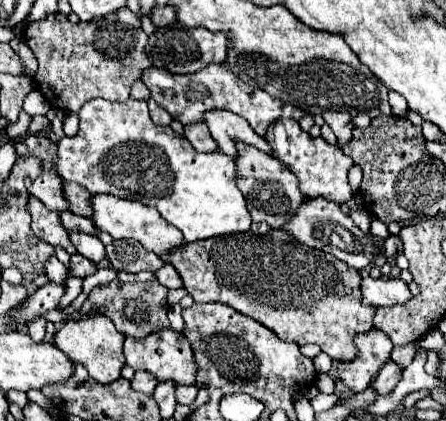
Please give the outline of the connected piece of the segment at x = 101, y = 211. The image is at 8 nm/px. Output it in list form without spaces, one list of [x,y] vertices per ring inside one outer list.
[[[92,195],[92,221],[96,229],[110,233],[112,239],[136,239],[156,255],[162,255],[184,243],[182,233],[168,225],[162,215],[154,211],[154,207],[144,207],[142,203],[118,199],[114,195]]]

